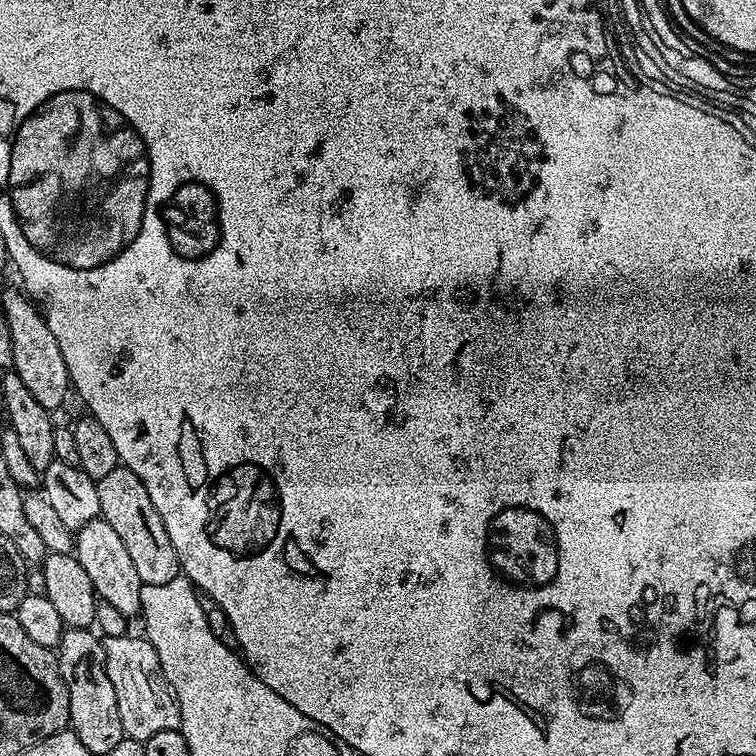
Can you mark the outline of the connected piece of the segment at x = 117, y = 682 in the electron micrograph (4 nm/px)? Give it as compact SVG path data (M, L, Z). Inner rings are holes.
M132 635L104 636L104 661L106 674L110 674L118 698L118 718L122 718L124 735L127 739L143 742L154 738L154 734L162 734L162 730L179 729L180 707L175 692L162 674L154 646L150 646L143 635Z

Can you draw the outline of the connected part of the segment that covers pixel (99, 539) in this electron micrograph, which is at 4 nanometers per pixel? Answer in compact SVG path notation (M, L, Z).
M103 518L86 522L86 526L82 526L80 531L75 533L74 555L83 570L89 574L93 590L103 603L114 606L114 610L120 611L123 616L129 618L140 616L142 584L126 545L119 540L110 522L106 522Z

